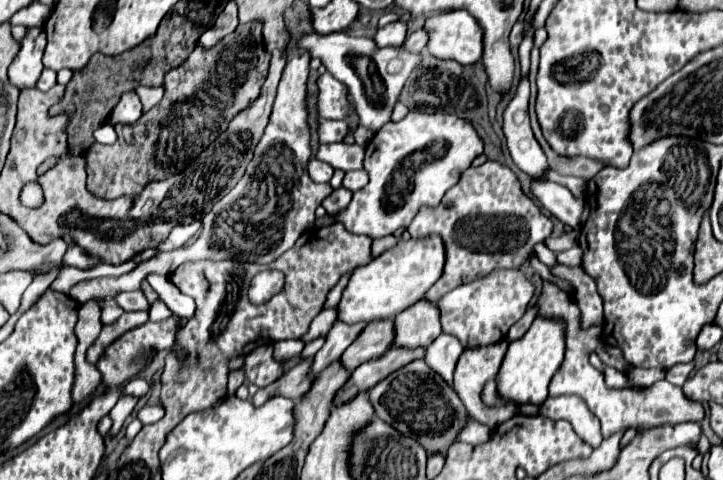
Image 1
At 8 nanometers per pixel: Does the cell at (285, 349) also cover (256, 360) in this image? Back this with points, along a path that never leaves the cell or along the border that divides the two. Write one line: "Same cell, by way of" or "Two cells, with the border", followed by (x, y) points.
Two cells, with the border (273, 343), (274, 356), (272, 356), (272, 358), (274, 358), (274, 360), (277, 360), (278, 362), (284, 363)

